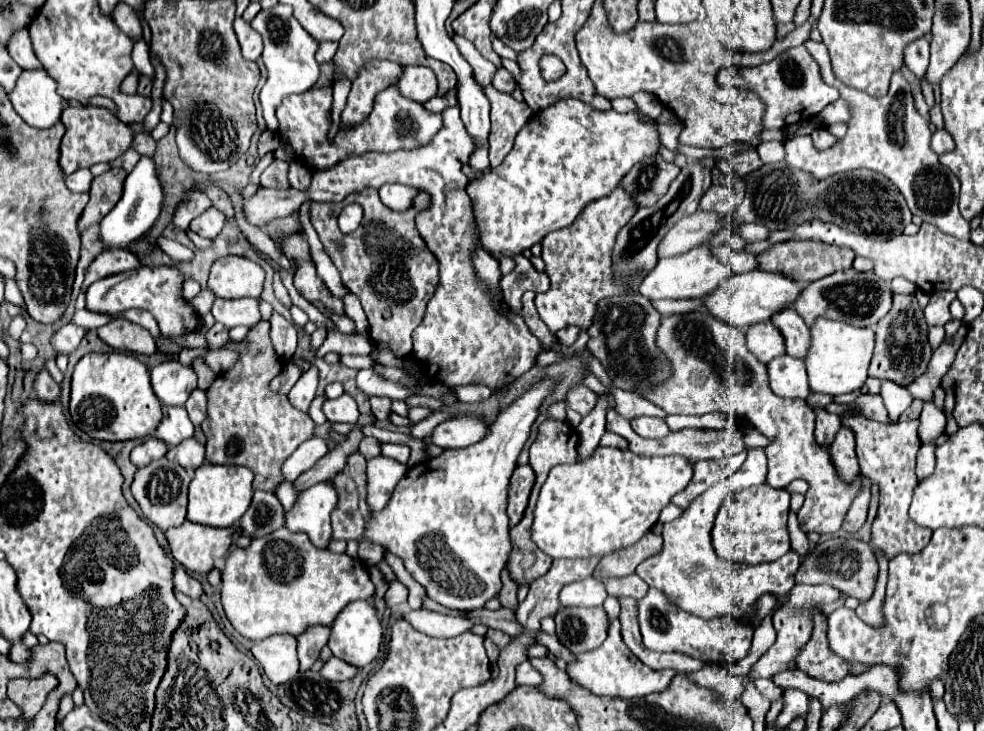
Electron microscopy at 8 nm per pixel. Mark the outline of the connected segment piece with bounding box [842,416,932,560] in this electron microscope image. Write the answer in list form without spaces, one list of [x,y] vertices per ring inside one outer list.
[[[844,416],[842,424],[850,426],[856,434],[856,454],[860,462],[860,474],[870,478],[880,486],[880,508],[872,522],[872,540],[870,544],[886,554],[892,560],[902,552],[920,552],[930,540],[932,532],[928,528],[918,526],[908,516],[908,506],[912,500],[912,492],[918,486],[918,478],[914,474],[916,452],[922,446],[918,436],[918,420],[898,422],[898,424],[882,424],[864,416]]]

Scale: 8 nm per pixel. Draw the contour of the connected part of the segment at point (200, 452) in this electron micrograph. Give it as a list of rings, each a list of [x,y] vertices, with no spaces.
[[[188,438],[188,440],[180,442],[178,446],[172,446],[168,450],[166,458],[178,462],[180,466],[184,466],[188,470],[196,470],[204,462],[204,446],[200,442],[196,442],[194,438]]]

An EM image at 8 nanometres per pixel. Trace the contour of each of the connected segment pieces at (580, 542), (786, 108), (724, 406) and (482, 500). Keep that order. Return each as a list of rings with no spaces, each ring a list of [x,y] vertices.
[[[598,446],[592,456],[550,470],[534,508],[532,542],[552,560],[604,558],[620,552],[656,524],[660,510],[690,478],[692,466],[682,456],[644,458],[630,450]]]
[[[796,46],[790,50],[784,50],[778,58],[764,62],[754,68],[738,68],[732,66],[716,75],[716,82],[724,90],[746,89],[756,92],[762,102],[766,104],[766,112],[762,116],[764,128],[784,128],[792,122],[798,122],[800,118],[816,116],[824,106],[836,102],[840,98],[838,90],[828,86],[818,70],[816,60],[808,54],[804,46]]]
[[[692,310],[688,314],[672,314],[664,316],[660,322],[660,330],[656,332],[656,346],[658,350],[668,358],[672,366],[672,374],[668,382],[662,382],[660,386],[652,386],[644,392],[638,392],[642,398],[648,398],[658,408],[662,408],[668,414],[710,414],[710,412],[724,412],[734,416],[746,416],[746,420],[764,434],[770,444],[766,446],[768,456],[768,484],[774,488],[784,488],[792,480],[804,480],[808,482],[808,492],[804,506],[798,510],[798,522],[804,532],[818,532],[818,534],[832,534],[838,532],[842,526],[842,520],[854,502],[854,498],[862,490],[862,476],[854,478],[852,482],[844,482],[836,474],[836,466],[832,466],[832,456],[826,446],[816,446],[816,438],[812,434],[814,430],[814,412],[802,398],[780,398],[776,396],[768,386],[768,374],[766,366],[754,358],[746,344],[744,344],[744,332],[740,328],[728,326],[720,320],[716,320],[710,314],[704,314],[700,310]]]
[[[554,380],[536,384],[510,408],[502,410],[484,440],[466,448],[444,450],[440,456],[412,466],[406,476],[396,484],[388,506],[384,506],[384,510],[380,512],[372,512],[370,522],[364,530],[364,540],[374,542],[386,552],[392,552],[402,558],[406,570],[416,582],[426,588],[428,596],[434,602],[452,610],[470,610],[484,606],[486,600],[494,598],[500,592],[500,572],[508,562],[508,554],[512,550],[506,516],[508,480],[516,468],[516,458],[524,442],[528,440],[530,426],[538,416],[538,406],[548,396],[552,384]]]

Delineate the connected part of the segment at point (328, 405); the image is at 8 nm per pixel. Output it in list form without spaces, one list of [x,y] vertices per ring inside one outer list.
[[[342,394],[336,400],[326,400],[322,410],[324,410],[324,414],[326,414],[326,418],[330,422],[350,422],[350,424],[356,424],[358,418],[360,418],[356,402],[354,402],[354,398],[350,394]]]

